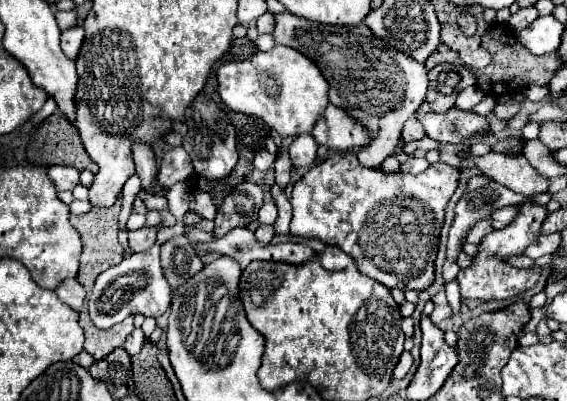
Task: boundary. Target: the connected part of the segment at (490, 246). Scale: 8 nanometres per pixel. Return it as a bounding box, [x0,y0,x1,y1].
[459,200,547,300]

